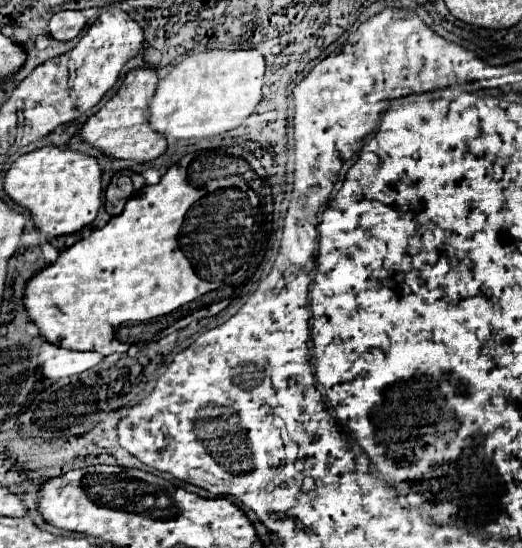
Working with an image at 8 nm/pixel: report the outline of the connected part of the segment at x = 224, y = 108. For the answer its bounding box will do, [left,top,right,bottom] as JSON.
[148,49,264,141]

